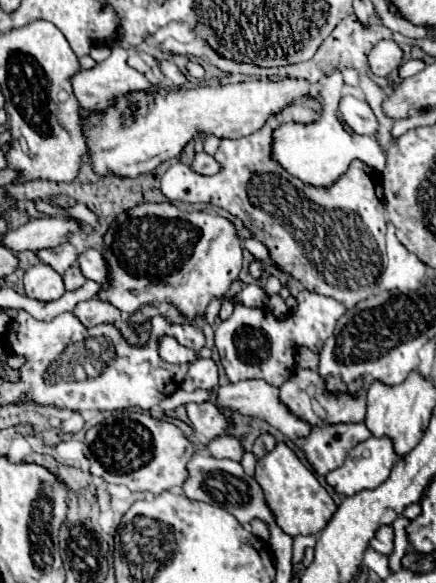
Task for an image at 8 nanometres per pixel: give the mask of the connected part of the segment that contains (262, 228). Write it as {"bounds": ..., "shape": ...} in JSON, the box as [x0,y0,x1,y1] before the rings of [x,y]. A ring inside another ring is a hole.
{"bounds":[162,107,386,309],"shape":[[[288,107],[276,113],[266,121],[262,129],[258,129],[252,135],[240,137],[240,139],[222,139],[220,147],[216,151],[216,161],[222,165],[220,173],[214,177],[202,177],[194,173],[184,163],[174,163],[170,169],[162,175],[162,193],[170,201],[188,201],[188,203],[210,203],[216,207],[222,207],[230,215],[238,217],[244,227],[252,233],[256,241],[266,245],[270,251],[270,261],[290,277],[294,277],[298,283],[302,283],[308,291],[334,297],[344,307],[352,309],[358,301],[370,297],[376,289],[376,279],[382,269],[382,259],[378,253],[378,247],[382,243],[382,237],[386,235],[386,217],[384,217],[384,193],[380,181],[374,181],[370,175],[354,175],[354,173],[376,173],[362,161],[354,161],[348,169],[348,175],[340,177],[332,187],[328,189],[316,189],[304,185],[300,179],[288,175],[280,165],[276,165],[270,159],[270,147],[272,147],[272,131],[286,123],[286,121],[300,121],[308,123],[316,119],[316,113],[308,107]]]}

